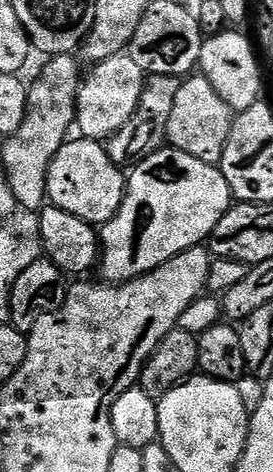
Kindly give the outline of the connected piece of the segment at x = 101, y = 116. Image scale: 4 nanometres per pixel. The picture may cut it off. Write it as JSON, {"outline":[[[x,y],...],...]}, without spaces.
{"outline":[[[130,53],[114,55],[105,61],[94,64],[91,72],[84,74],[79,89],[79,106],[77,108],[77,131],[85,139],[96,141],[110,140],[133,117],[141,101],[145,73]]]}

